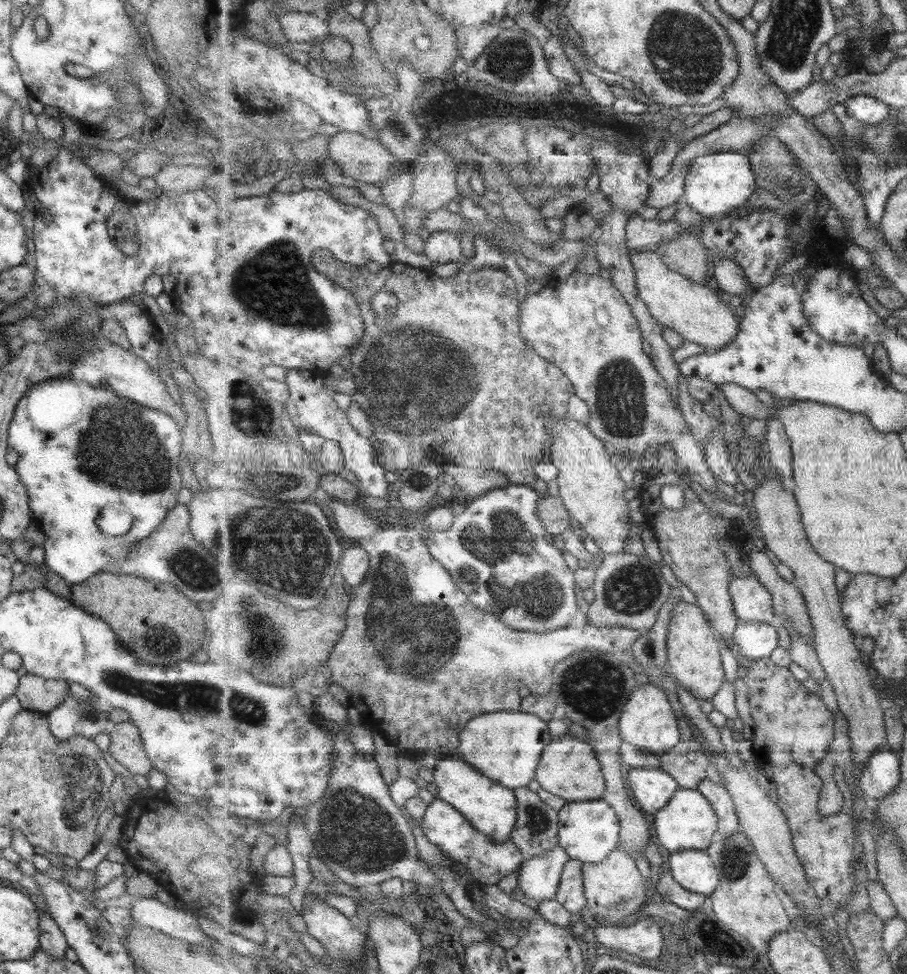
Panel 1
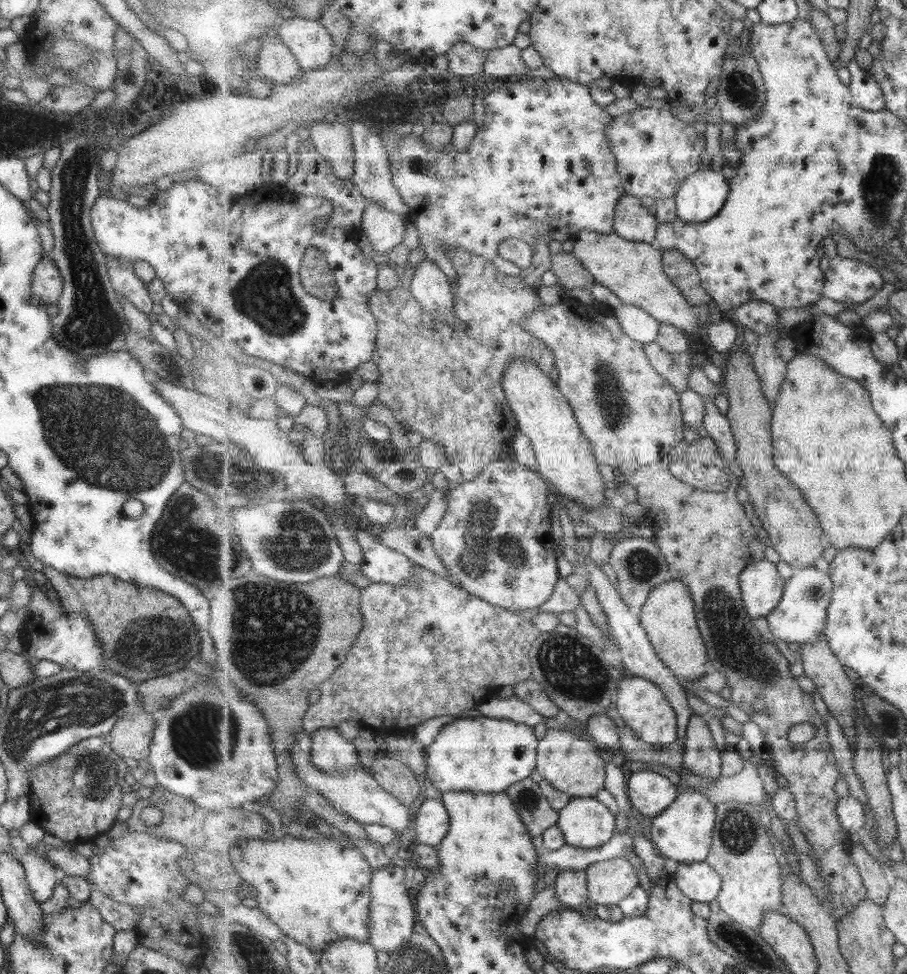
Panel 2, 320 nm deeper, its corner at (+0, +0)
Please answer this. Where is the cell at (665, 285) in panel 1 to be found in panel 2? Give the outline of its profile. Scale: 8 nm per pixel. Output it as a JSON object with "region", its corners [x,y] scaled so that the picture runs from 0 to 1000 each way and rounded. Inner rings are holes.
{"region":[[[641,236],[626,253],[655,283],[655,287],[673,297],[687,312],[700,313],[728,331],[749,337],[762,347],[775,344],[767,315],[735,283],[731,274],[732,259],[725,252],[700,248],[680,241]]]}

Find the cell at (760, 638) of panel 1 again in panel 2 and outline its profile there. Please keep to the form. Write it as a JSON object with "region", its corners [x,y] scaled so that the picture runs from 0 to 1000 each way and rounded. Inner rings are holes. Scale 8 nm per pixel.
{"region":[[[896,580],[878,584],[874,591],[867,597],[867,604],[858,624],[843,633],[850,651],[868,660],[899,661],[908,651],[920,604],[921,601],[914,588],[901,585]]]}

